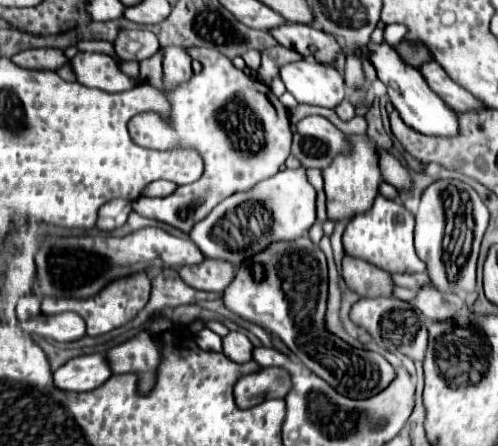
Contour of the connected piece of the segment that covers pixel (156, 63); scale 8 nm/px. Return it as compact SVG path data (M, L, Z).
M158 50L152 58L140 62L138 82L150 82L152 86L160 86L160 90L164 90L162 86L162 50Z

